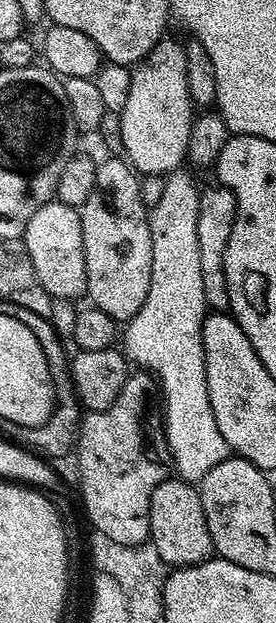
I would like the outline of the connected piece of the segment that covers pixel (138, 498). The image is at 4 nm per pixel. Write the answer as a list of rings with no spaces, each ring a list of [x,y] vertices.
[[[141,369],[127,374],[124,389],[120,389],[120,397],[116,397],[108,409],[91,411],[81,420],[77,431],[76,454],[79,457],[82,503],[86,506],[90,527],[120,545],[140,547],[145,544],[150,538],[152,489],[156,489],[156,485],[168,477],[168,468],[171,466],[162,414],[162,392],[157,379]]]

